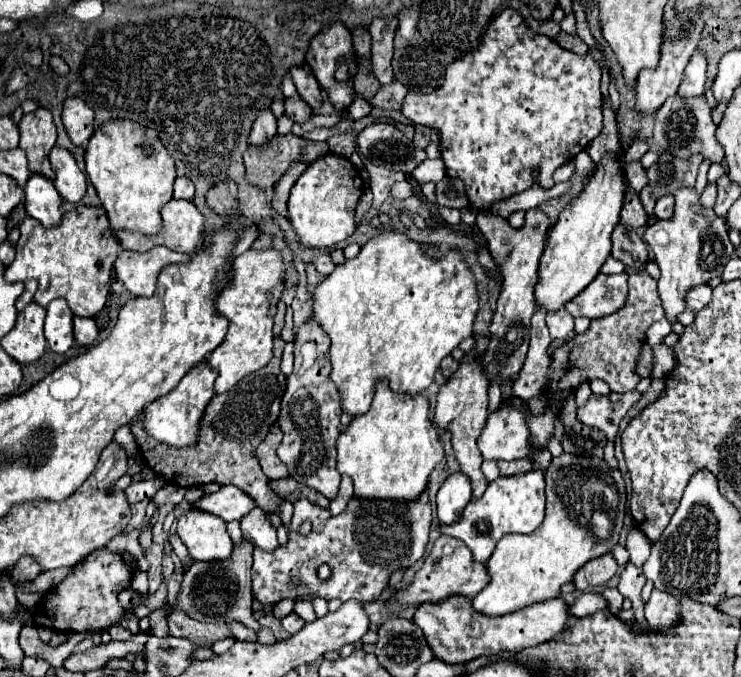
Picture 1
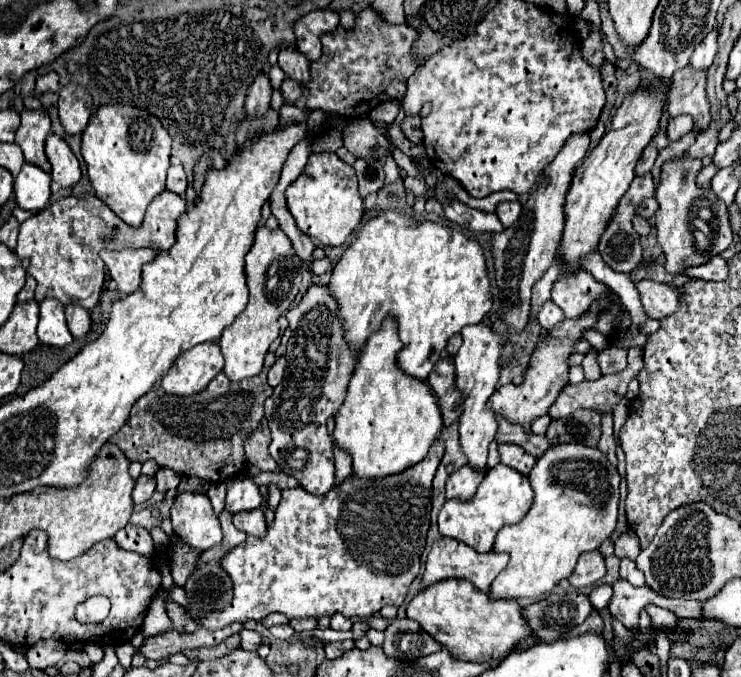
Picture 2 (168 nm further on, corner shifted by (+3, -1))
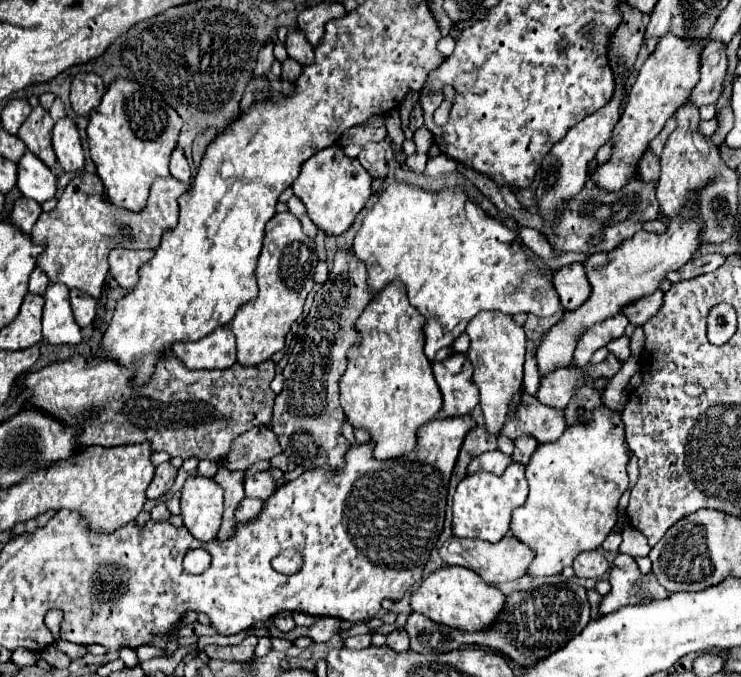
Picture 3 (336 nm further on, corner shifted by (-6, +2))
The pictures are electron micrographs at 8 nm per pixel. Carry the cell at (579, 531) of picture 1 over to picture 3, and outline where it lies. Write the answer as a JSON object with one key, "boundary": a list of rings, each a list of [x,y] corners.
{"boundary":[[[600,407],[594,411],[594,417],[588,425],[572,425],[566,427],[558,441],[538,445],[532,461],[526,467],[526,479],[530,485],[530,495],[526,503],[512,511],[510,531],[528,547],[534,549],[534,561],[528,567],[530,577],[552,577],[562,573],[564,567],[572,565],[576,555],[582,551],[598,549],[608,533],[618,523],[618,501],[622,493],[628,489],[628,473],[626,473],[628,453],[624,447],[624,425],[622,419]]]}

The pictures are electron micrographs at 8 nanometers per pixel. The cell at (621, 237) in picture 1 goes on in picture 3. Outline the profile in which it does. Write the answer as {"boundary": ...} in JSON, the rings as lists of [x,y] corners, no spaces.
{"boundary":[[[650,149],[644,153],[638,171],[640,171],[640,177],[642,177],[644,183],[656,183],[658,181],[658,177],[660,177],[660,161]]]}

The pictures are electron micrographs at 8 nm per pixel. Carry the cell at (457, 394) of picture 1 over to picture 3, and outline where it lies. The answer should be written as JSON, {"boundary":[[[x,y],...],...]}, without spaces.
{"boundary":[[[478,313],[466,327],[472,343],[468,349],[468,359],[474,367],[474,383],[480,391],[480,407],[484,413],[484,429],[488,435],[500,435],[508,401],[522,387],[522,365],[526,355],[526,335],[520,325],[514,323],[510,315],[502,313]]]}

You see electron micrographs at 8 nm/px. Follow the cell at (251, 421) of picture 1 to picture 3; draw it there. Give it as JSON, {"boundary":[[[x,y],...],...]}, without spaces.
{"boundary":[[[166,353],[164,357],[160,357],[158,365],[156,365],[156,371],[152,375],[152,379],[144,385],[144,387],[130,387],[128,381],[132,377],[132,371],[116,365],[114,361],[104,361],[104,359],[94,359],[94,357],[72,357],[64,363],[52,363],[50,367],[44,367],[36,373],[30,373],[26,379],[24,379],[24,385],[26,389],[30,389],[32,397],[30,397],[30,405],[34,407],[40,407],[48,413],[52,413],[54,417],[58,417],[60,421],[68,423],[68,425],[82,425],[84,427],[84,433],[80,435],[80,443],[82,445],[102,445],[102,447],[116,447],[116,445],[132,445],[132,443],[150,443],[152,445],[152,451],[166,451],[170,457],[180,457],[180,459],[190,459],[190,457],[196,457],[196,459],[210,459],[214,463],[220,463],[222,459],[228,457],[230,453],[230,445],[236,437],[240,437],[242,433],[250,431],[252,427],[258,427],[258,425],[268,425],[270,423],[270,417],[272,417],[272,405],[274,405],[274,397],[276,393],[270,389],[270,381],[274,379],[276,371],[274,371],[274,361],[264,361],[262,365],[256,365],[256,367],[244,367],[244,365],[238,365],[234,363],[232,367],[224,369],[224,371],[190,371],[186,369],[172,353]]]}

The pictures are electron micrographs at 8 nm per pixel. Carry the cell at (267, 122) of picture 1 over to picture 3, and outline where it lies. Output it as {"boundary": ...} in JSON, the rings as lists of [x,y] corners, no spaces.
{"boundary":[[[268,41],[268,45],[258,53],[258,63],[256,63],[256,69],[254,69],[254,77],[256,79],[264,79],[266,73],[272,69],[276,57],[272,55],[272,41]]]}

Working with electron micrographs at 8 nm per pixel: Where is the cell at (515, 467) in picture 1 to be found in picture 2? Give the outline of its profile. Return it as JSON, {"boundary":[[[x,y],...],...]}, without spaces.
{"boundary":[[[501,444],[499,446],[499,454],[501,454],[501,462],[519,470],[521,474],[527,474],[531,470],[531,466],[535,464],[535,456],[527,454],[523,448],[515,446],[515,444]]]}

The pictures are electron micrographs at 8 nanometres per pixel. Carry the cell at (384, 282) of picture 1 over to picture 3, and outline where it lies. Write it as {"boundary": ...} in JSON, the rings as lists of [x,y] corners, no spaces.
{"boundary":[[[390,183],[378,203],[364,217],[362,227],[354,237],[352,255],[366,265],[368,291],[372,295],[380,293],[394,279],[406,287],[410,303],[426,317],[422,333],[426,339],[424,353],[430,363],[434,363],[434,357],[442,347],[450,347],[456,337],[464,333],[468,321],[480,311],[498,311],[506,315],[534,313],[538,317],[552,317],[562,309],[558,293],[548,281],[538,279],[526,287],[526,271],[538,269],[520,251],[516,233],[504,227],[500,219],[486,215],[476,203],[464,197],[462,191],[444,189],[442,193],[432,195],[406,183]]]}

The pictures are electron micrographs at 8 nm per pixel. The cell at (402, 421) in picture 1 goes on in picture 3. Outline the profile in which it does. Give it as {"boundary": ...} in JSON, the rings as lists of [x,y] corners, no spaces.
{"boundary":[[[398,281],[376,293],[356,321],[356,327],[362,331],[362,343],[348,351],[348,369],[340,379],[340,405],[354,429],[366,429],[370,433],[370,441],[374,443],[374,457],[380,461],[412,453],[412,449],[416,449],[418,429],[436,419],[438,411],[442,409],[442,395],[438,393],[438,385],[430,369],[432,365],[424,355],[424,321],[426,319],[410,305],[404,287]]]}

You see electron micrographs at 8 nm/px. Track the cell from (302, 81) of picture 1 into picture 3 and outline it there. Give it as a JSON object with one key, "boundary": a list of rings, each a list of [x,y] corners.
{"boundary":[[[292,31],[286,37],[286,51],[288,57],[296,59],[300,65],[312,65],[314,63],[314,47],[308,43],[302,31]]]}

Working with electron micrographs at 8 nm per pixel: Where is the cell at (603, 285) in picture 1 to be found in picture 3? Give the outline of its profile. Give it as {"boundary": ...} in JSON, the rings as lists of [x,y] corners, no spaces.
{"boundary":[[[572,263],[558,269],[554,273],[554,287],[566,311],[580,307],[588,299],[588,293],[592,291],[586,277],[586,269],[580,263]]]}

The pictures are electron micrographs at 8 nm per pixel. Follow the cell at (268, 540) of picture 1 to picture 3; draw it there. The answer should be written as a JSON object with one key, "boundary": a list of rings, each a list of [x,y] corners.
{"boundary":[[[246,497],[246,499],[240,503],[240,507],[236,509],[236,521],[240,521],[240,523],[250,523],[250,521],[254,521],[254,519],[260,515],[262,507],[264,507],[264,503],[262,503],[260,499],[248,499],[248,497]]]}

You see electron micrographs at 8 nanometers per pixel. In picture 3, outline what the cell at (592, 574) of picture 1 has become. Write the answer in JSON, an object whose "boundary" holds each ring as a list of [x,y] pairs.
{"boundary":[[[584,551],[574,561],[576,577],[584,577],[584,579],[602,577],[608,569],[610,569],[608,559],[600,551]]]}

